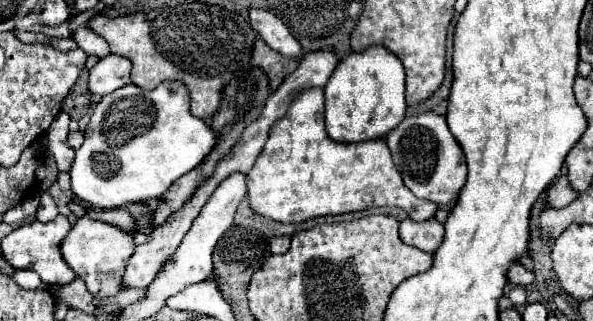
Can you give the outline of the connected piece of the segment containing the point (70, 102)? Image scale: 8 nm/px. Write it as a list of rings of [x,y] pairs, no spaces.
[[[88,69],[80,71],[80,77],[76,79],[76,85],[72,85],[72,89],[68,91],[68,95],[62,101],[62,111],[68,113],[72,119],[80,119],[82,115],[86,115],[88,105],[92,101],[92,95],[88,91]]]

